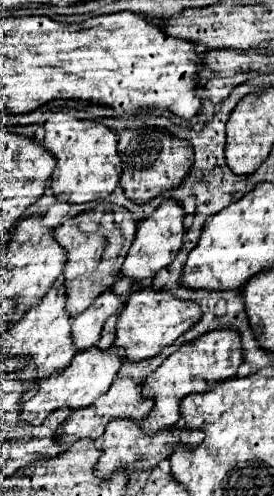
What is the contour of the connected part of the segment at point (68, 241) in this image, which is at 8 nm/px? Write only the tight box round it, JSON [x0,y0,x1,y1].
[53,210,137,316]

